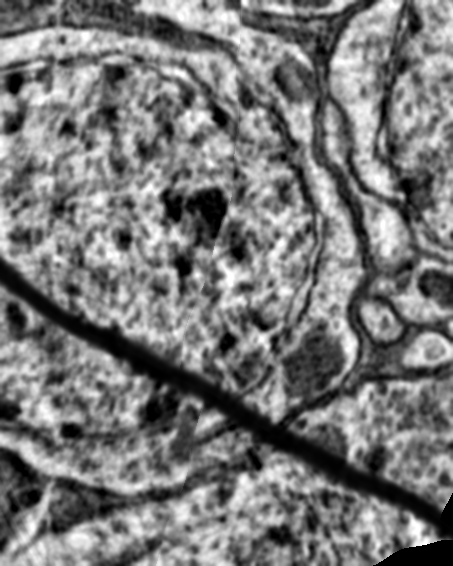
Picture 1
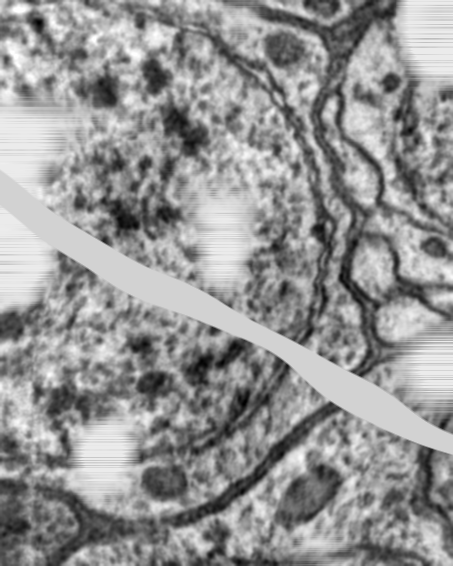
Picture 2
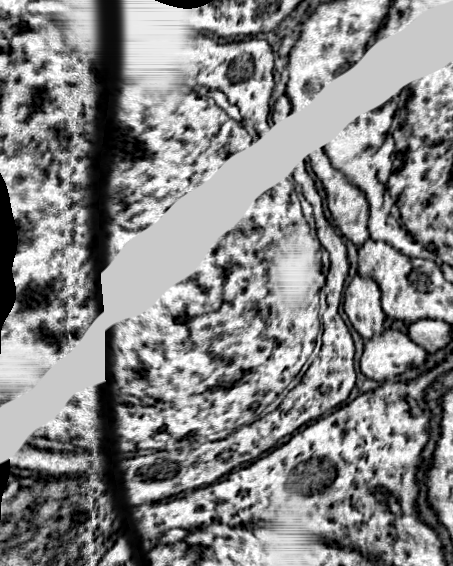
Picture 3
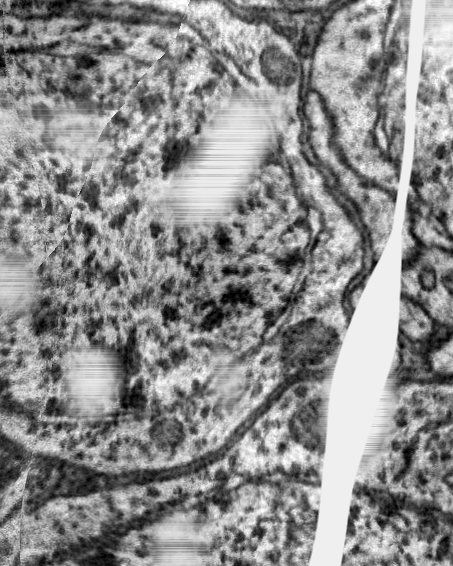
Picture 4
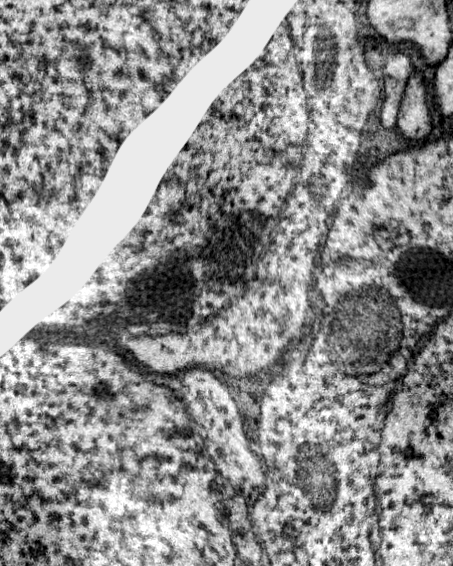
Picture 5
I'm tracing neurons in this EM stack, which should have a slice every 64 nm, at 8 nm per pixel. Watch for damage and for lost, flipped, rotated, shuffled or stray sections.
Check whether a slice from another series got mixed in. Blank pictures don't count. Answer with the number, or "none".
5

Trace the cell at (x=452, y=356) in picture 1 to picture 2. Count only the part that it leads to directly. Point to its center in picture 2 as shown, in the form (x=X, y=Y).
(x=404, y=318)

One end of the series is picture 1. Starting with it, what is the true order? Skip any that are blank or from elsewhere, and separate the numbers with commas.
1, 4, 3, 2

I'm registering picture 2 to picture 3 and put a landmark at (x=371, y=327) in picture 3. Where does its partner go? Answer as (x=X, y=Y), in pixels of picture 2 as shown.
(x=387, y=294)

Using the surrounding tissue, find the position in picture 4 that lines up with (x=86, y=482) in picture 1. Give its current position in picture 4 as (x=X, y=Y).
(x=66, y=459)

